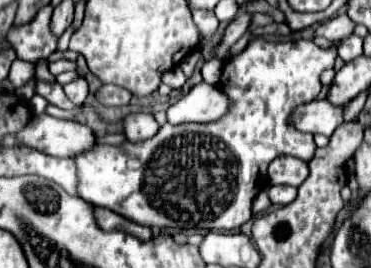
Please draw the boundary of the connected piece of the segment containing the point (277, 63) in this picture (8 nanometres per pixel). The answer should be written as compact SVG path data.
M254 38L246 50L240 56L234 56L232 60L228 60L222 68L222 76L220 76L220 88L228 94L230 98L230 112L220 118L218 122L210 122L210 124L178 124L178 126L162 126L152 138L144 140L144 142L124 142L120 146L106 146L106 144L96 144L90 152L84 152L80 156L74 158L76 166L78 166L78 194L82 200L92 202L94 206L102 206L108 210L118 212L120 216L134 220L136 224L148 226L148 228L206 228L206 230L232 230L242 226L244 222L248 222L252 218L252 200L256 198L256 194L266 186L266 168L268 164L282 156L282 154L290 154L296 156L304 162L308 162L314 156L316 144L312 140L310 134L302 134L298 130L294 130L288 122L288 116L292 114L292 110L300 104L312 102L318 94L320 94L320 74L326 68L334 68L334 60L338 56L338 46L340 42L332 42L330 48L320 48L316 46L312 40L296 40L296 42L266 42L262 38Z

